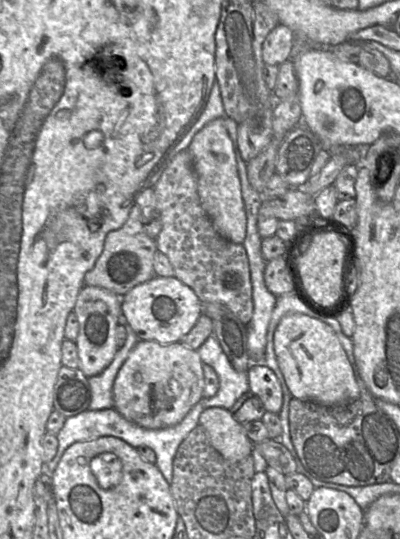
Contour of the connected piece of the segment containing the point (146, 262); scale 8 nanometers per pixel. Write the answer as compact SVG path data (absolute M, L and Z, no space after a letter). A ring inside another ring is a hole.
M135 203L125 223L119 229L110 231L106 235L103 250L93 268L86 272L84 283L88 286L105 288L118 296L124 296L135 286L156 276L153 267L156 251L156 241L145 233L141 223L140 208Z

